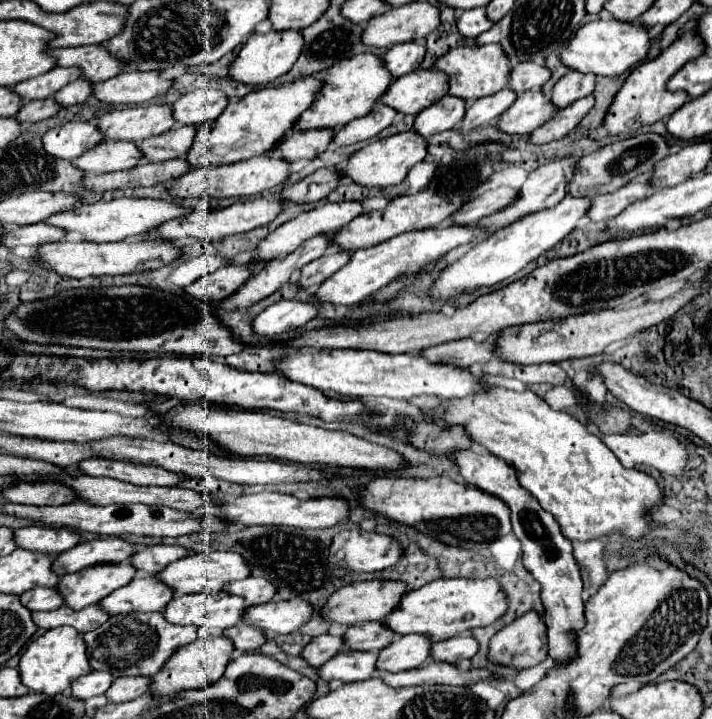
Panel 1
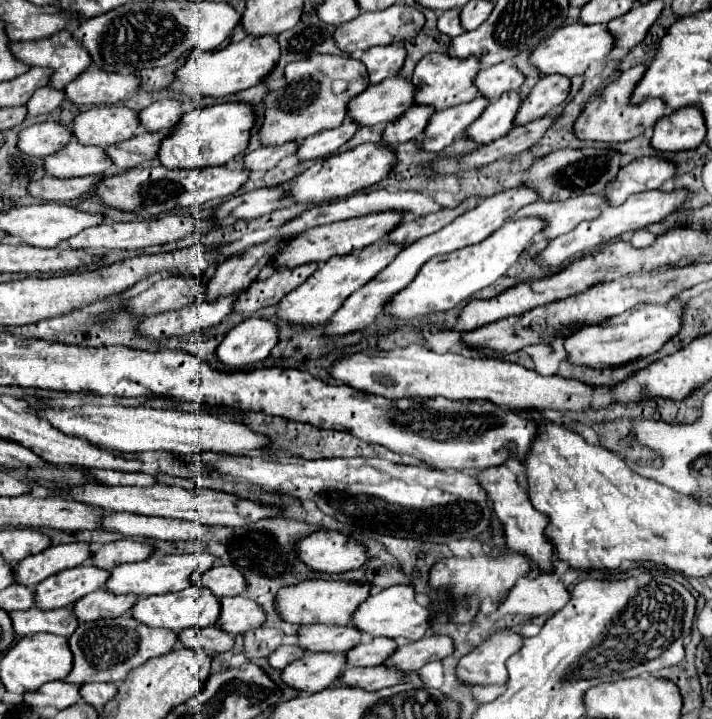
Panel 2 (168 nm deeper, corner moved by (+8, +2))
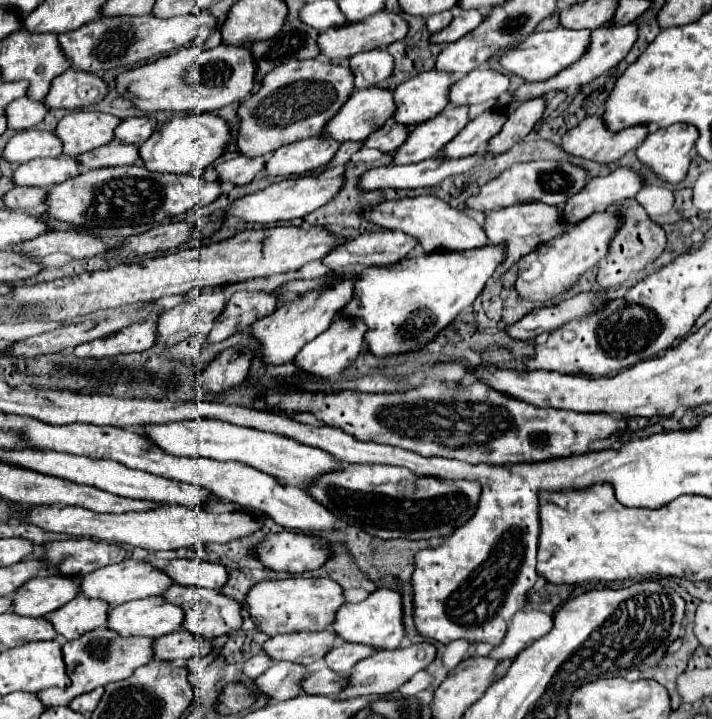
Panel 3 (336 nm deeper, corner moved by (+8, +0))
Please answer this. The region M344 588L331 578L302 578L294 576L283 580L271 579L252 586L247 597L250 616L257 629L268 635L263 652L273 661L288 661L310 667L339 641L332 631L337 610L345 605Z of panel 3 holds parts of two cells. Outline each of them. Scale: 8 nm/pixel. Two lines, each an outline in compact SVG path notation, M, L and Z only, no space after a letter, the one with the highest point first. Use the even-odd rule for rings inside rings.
M294 576L283 580L271 579L252 586L247 597L250 616L257 629L273 637L302 631L332 630L337 610L345 605L344 588L331 578L302 578Z
M332 630L302 631L268 637L263 652L273 661L288 661L310 667L313 662L325 658L325 655L339 641Z

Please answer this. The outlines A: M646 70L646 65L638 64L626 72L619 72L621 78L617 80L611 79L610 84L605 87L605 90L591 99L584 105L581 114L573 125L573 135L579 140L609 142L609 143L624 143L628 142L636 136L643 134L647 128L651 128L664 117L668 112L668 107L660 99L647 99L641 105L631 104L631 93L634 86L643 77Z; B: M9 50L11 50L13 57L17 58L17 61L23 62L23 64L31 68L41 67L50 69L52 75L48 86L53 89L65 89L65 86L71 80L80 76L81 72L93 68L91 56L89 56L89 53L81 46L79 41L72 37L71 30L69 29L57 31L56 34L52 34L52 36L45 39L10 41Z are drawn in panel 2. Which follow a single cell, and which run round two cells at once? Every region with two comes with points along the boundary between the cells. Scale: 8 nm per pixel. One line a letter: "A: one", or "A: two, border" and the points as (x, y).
A: one
B: one

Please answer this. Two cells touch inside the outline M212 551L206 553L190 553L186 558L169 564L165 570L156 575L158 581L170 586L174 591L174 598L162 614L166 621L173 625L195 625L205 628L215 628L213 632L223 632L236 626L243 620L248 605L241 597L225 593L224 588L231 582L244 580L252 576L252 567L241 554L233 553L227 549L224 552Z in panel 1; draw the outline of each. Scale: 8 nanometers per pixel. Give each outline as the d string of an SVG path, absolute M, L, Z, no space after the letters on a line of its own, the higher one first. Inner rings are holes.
M227 549L224 552L212 551L206 553L190 553L186 558L181 558L177 562L169 564L165 570L156 575L158 581L170 586L176 595L207 593L217 594L224 591L225 586L231 582L244 580L252 576L252 567L245 561L241 554L233 553Z
M196 593L174 595L162 614L173 625L195 625L223 632L243 620L248 605L234 594Z

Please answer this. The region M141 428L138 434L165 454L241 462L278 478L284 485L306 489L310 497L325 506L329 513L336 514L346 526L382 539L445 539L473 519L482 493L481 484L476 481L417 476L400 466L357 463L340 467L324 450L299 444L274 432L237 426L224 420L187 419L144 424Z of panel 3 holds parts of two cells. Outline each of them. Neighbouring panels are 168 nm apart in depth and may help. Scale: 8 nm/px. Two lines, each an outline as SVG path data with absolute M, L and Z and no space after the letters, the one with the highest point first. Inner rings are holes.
M187 419L165 423L151 423L141 426L139 435L145 436L165 454L179 457L202 457L220 461L241 462L278 478L284 485L307 489L316 475L340 468L332 455L324 450L299 444L292 438L274 432L254 430L237 426L224 420Z
M357 463L316 475L306 492L325 506L329 513L336 514L337 519L343 520L343 524L356 527L368 536L429 541L436 537L445 539L473 519L482 487L479 482L465 479L442 480L434 476L417 476L413 471L400 466Z

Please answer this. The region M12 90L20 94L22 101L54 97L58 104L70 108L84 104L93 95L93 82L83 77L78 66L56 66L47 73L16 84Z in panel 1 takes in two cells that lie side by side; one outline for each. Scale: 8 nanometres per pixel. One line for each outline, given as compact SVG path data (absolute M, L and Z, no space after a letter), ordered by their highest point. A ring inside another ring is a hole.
M56 66L47 73L16 84L12 90L14 93L20 94L22 101L47 99L54 97L54 94L66 84L70 84L70 82L81 77L83 77L83 73L78 66Z
M81 77L70 84L66 84L54 94L54 100L64 106L70 108L73 105L81 105L93 95L93 82Z

